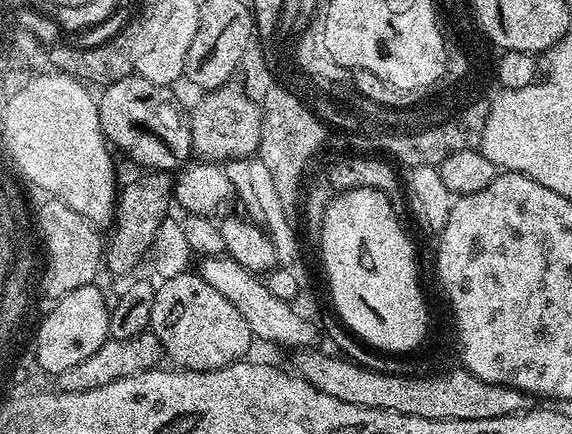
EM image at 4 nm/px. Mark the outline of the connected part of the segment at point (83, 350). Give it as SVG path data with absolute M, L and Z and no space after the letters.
M95 283L81 285L81 289L65 293L65 297L61 297L53 309L37 324L38 331L33 338L33 348L41 372L58 377L65 369L85 361L85 357L90 357L96 349L101 349L101 345L105 345L105 341L111 338L110 316L109 299L103 296L99 285Z

